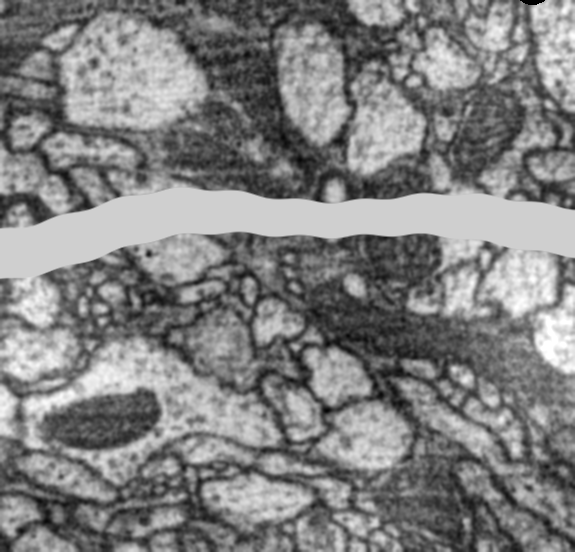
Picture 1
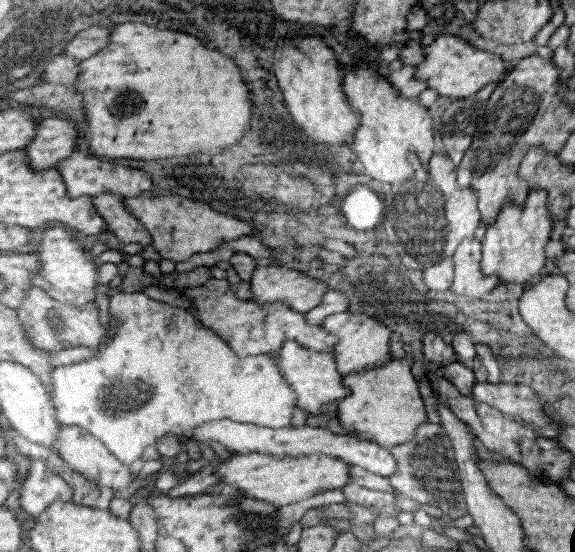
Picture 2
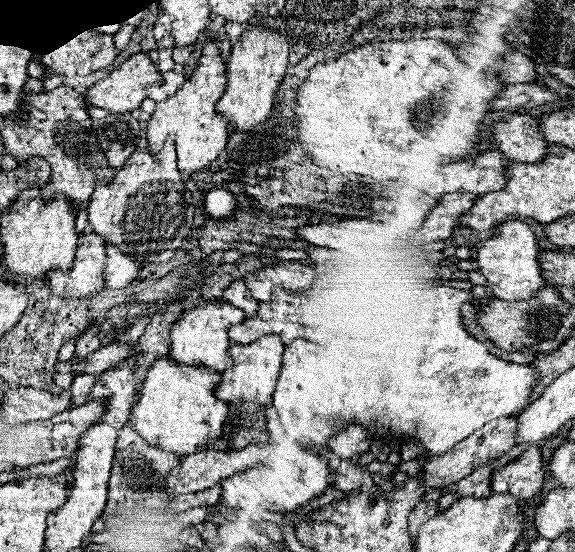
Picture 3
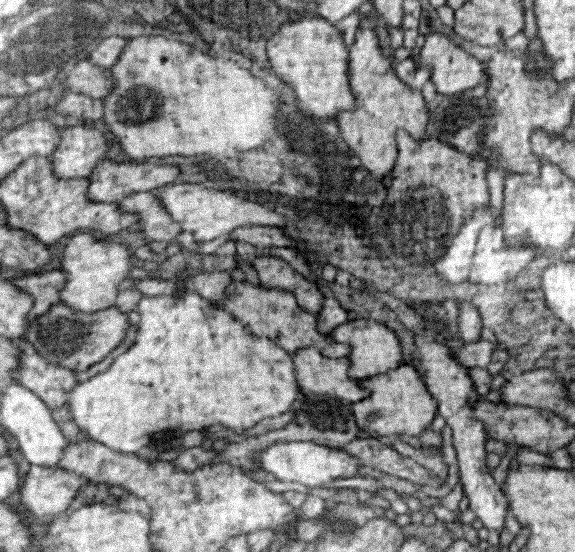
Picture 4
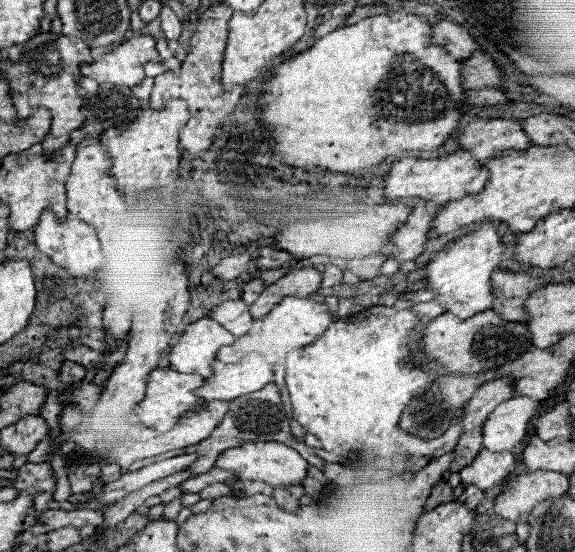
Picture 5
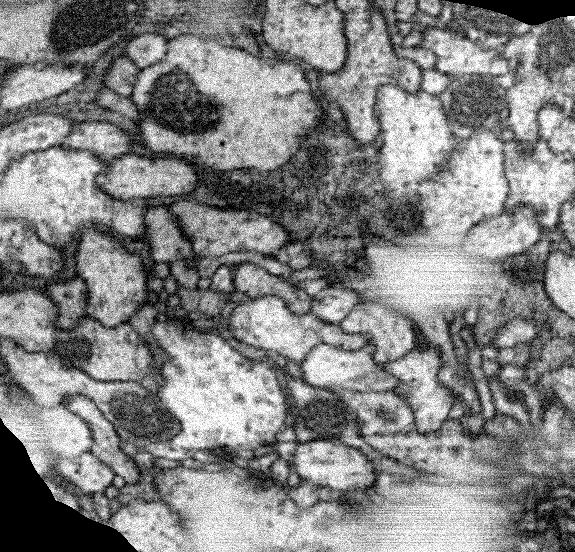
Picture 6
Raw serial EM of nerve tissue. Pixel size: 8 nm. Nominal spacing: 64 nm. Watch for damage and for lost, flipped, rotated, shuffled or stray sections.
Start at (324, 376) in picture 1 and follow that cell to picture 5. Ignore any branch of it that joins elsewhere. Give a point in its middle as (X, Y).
(192, 355)

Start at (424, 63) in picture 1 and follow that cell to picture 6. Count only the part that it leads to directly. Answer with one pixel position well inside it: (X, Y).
(458, 56)

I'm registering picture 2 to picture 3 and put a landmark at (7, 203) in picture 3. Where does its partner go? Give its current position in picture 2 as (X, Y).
(557, 196)

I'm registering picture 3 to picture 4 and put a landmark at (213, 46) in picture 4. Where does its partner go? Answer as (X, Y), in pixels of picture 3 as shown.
(332, 44)

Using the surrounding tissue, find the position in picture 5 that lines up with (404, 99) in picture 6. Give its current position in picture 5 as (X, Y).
(163, 106)

